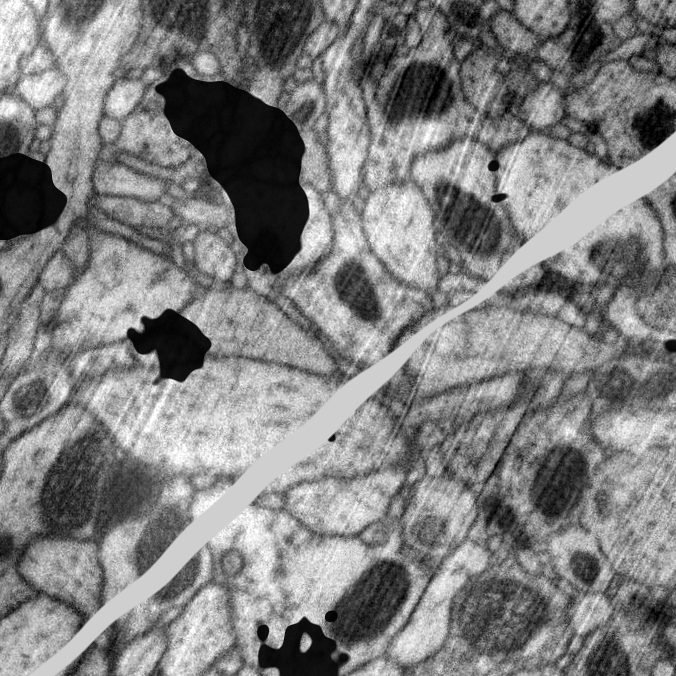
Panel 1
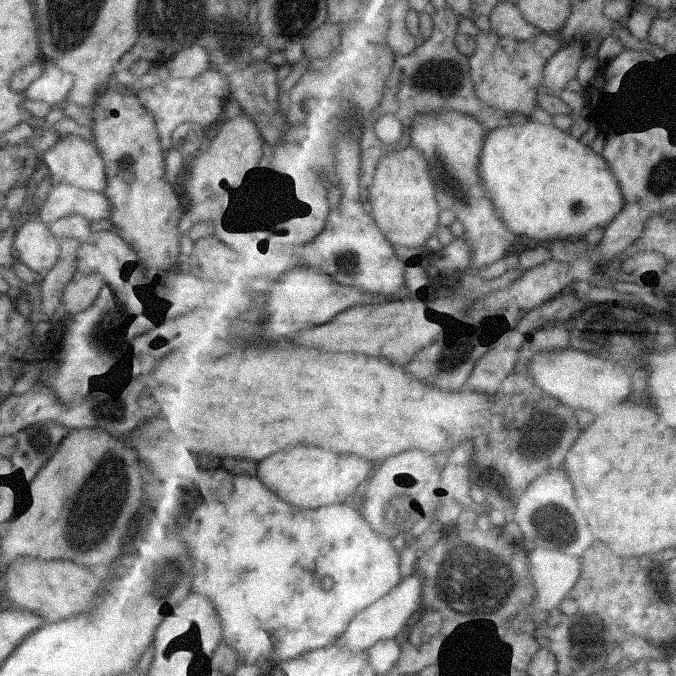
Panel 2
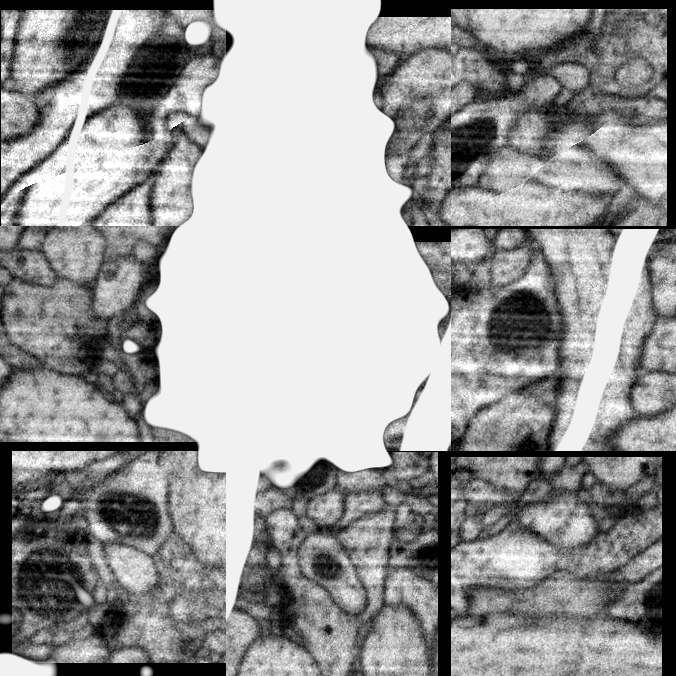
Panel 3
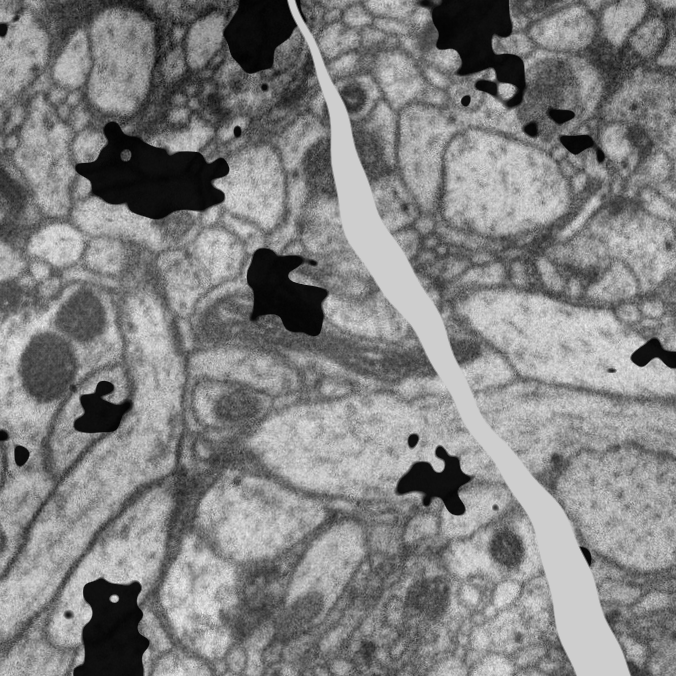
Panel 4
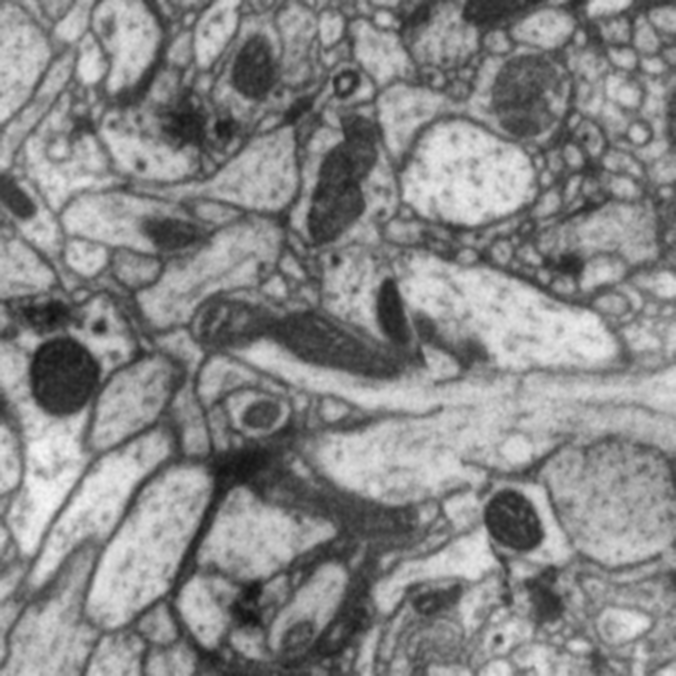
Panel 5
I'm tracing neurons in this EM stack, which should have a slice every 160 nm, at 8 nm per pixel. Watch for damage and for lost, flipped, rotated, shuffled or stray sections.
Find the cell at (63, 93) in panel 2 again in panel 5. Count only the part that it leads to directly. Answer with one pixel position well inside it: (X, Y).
(91, 65)

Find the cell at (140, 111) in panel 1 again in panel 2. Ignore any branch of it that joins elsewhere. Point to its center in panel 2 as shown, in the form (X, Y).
(177, 102)

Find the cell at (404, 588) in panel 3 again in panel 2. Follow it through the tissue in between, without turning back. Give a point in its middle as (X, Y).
(452, 143)

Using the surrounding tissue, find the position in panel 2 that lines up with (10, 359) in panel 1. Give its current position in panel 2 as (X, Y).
(22, 392)

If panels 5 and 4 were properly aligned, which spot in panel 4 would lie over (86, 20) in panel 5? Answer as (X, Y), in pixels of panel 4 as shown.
(77, 11)

